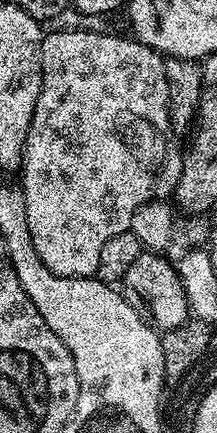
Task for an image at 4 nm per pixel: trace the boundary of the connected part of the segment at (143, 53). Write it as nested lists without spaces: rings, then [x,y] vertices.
[[[52,31],[40,41],[40,64],[42,65],[42,89],[34,105],[34,117],[30,121],[28,136],[24,142],[22,160],[22,192],[25,197],[26,221],[29,223],[30,237],[38,257],[42,259],[50,273],[62,278],[82,278],[95,276],[98,269],[98,253],[110,237],[121,235],[132,225],[134,213],[143,203],[164,201],[175,192],[184,168],[182,143],[176,140],[176,131],[172,128],[173,116],[170,114],[168,97],[168,78],[164,68],[165,56],[152,47],[139,43],[137,39],[120,35],[107,35],[104,31]]]

